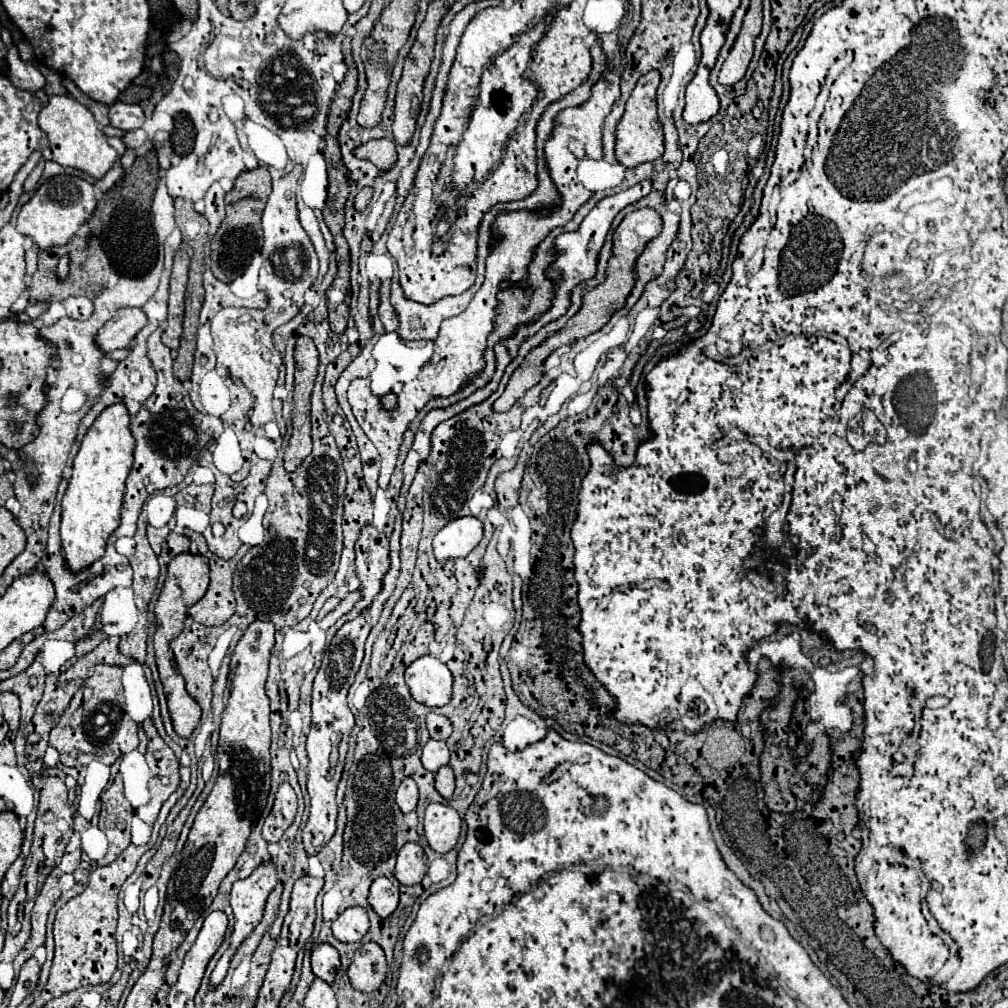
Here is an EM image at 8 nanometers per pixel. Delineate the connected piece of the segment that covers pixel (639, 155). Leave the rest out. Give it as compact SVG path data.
M659 71L645 73L637 81L631 97L625 103L625 113L615 127L615 159L623 167L635 167L645 161L655 161L665 151L663 149L663 127L657 119L657 101L655 101L655 91L657 91L659 81L661 81Z

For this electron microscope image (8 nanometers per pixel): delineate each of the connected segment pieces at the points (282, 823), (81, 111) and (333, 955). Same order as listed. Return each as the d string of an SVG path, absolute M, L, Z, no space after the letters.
M281 783L273 809L265 819L265 827L273 827L273 843L281 839L287 827L293 823L297 811L297 795L289 783Z
M69 95L49 97L49 103L39 113L39 127L47 133L47 139L49 139L49 147L41 151L43 157L49 161L55 161L63 167L85 171L93 179L101 179L117 161L117 151L107 143L91 111Z
M321 943L313 949L311 953L311 967L313 967L313 973L327 981L327 983L333 983L335 979L335 973L337 973L337 967L339 967L339 953L333 945L329 943Z

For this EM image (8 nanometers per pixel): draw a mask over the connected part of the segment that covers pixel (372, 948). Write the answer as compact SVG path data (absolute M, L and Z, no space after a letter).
M363 943L349 965L349 979L357 991L377 991L385 979L387 961L377 943Z

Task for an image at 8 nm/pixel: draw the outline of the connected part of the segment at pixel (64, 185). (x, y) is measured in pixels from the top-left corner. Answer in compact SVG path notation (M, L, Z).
M57 175L41 183L35 195L21 207L17 217L17 231L31 237L39 249L49 249L57 245L69 243L79 227L89 219L97 201L93 193L93 185L81 177L73 175Z

